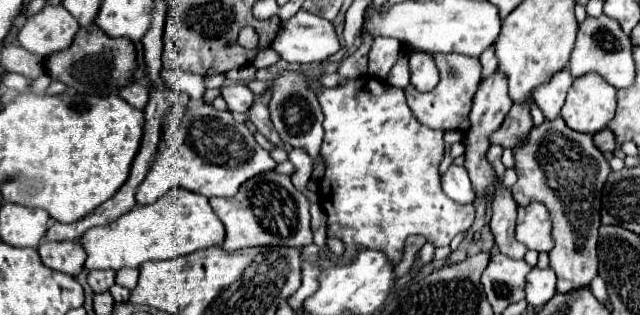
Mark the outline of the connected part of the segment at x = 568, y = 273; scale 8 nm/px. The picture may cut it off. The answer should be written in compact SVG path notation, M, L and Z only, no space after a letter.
M555 118L553 122L547 122L547 120L545 120L539 128L533 128L533 130L531 130L531 138L527 138L527 146L523 146L523 150L513 150L513 154L515 154L515 166L517 166L515 170L517 170L517 176L519 176L517 184L515 184L513 190L511 190L515 202L517 202L519 206L527 206L527 204L531 204L531 202L543 202L543 204L549 208L549 212L551 212L555 248L549 252L549 258L551 258L551 268L553 268L555 274L557 274L557 294L567 294L567 292L573 292L573 290L579 290L579 288L589 286L589 284L593 282L593 278L597 276L597 228L599 228L599 206L601 206L601 190L603 190L603 184L605 184L605 180L607 180L609 172L611 172L609 162L607 162L607 160L603 158L603 154L595 148L595 144L593 144L593 140L591 140L591 134L573 132L573 130L563 122L563 118Z

